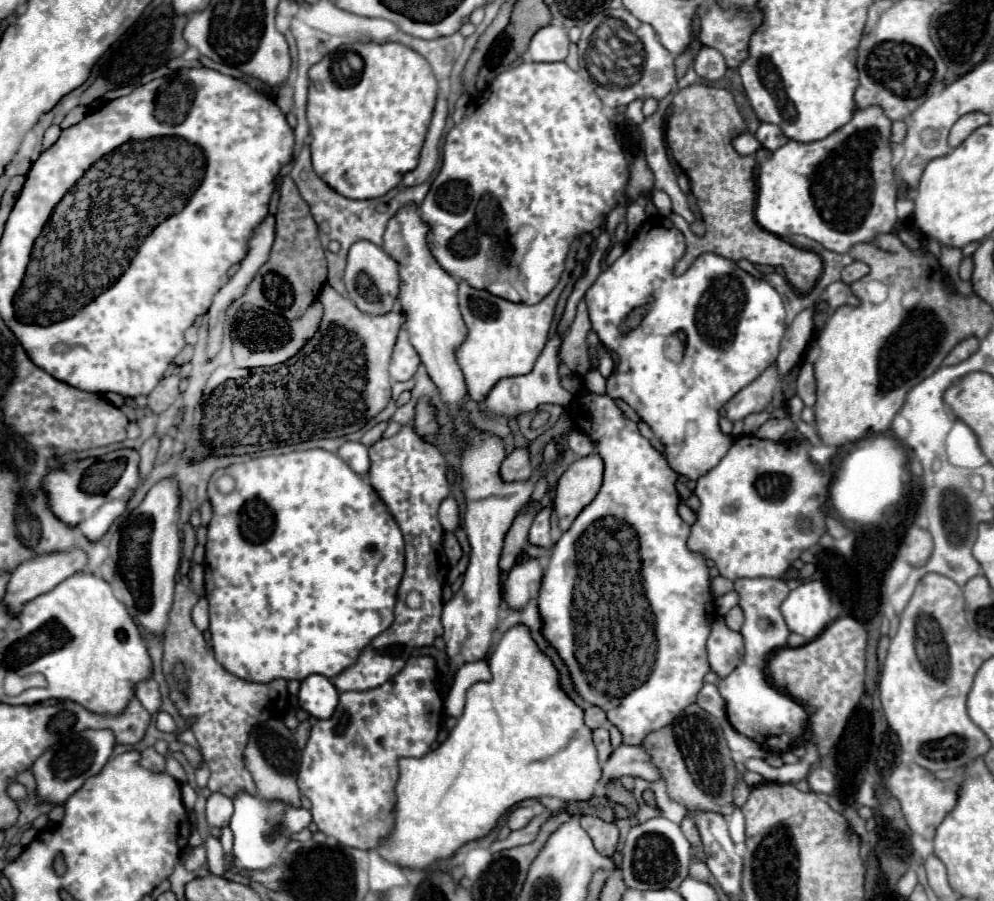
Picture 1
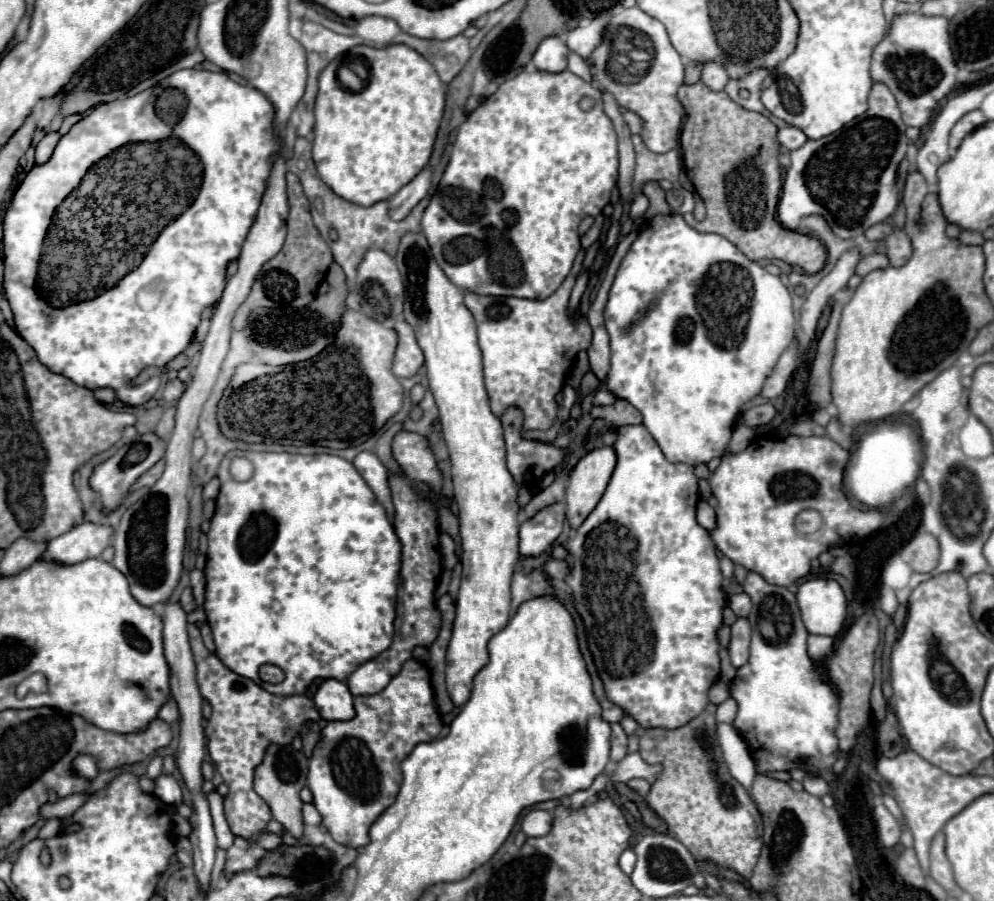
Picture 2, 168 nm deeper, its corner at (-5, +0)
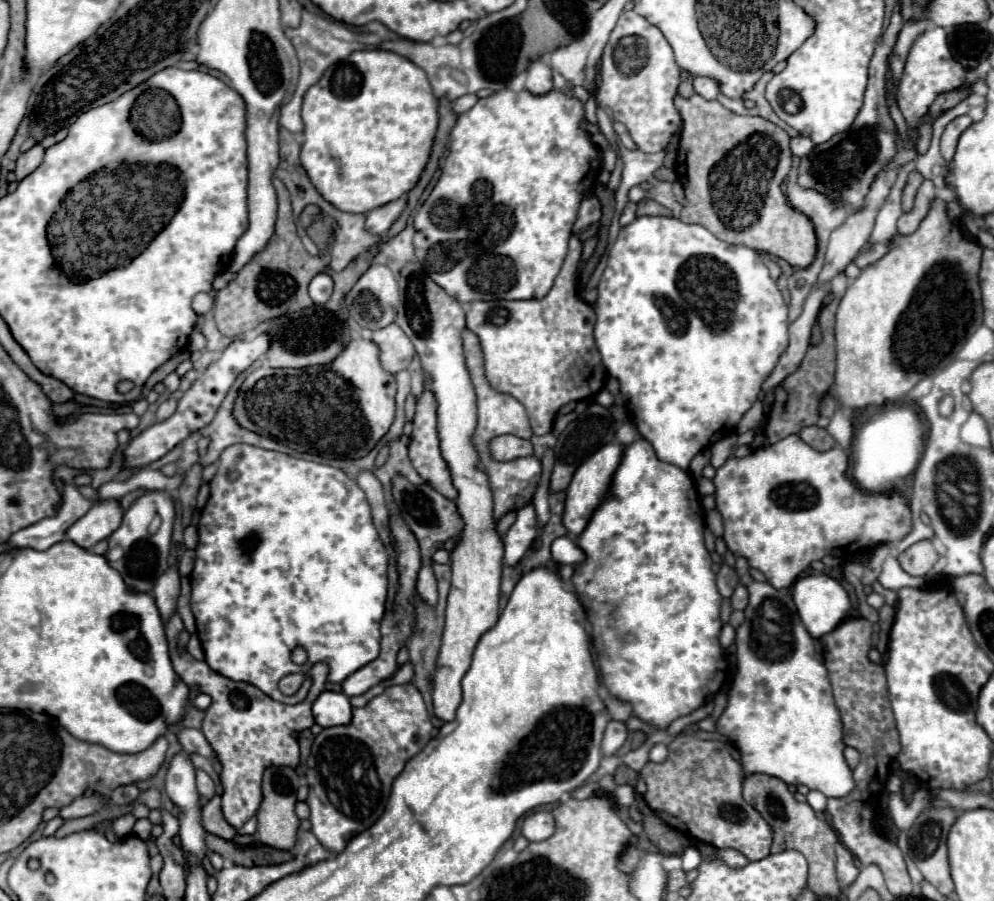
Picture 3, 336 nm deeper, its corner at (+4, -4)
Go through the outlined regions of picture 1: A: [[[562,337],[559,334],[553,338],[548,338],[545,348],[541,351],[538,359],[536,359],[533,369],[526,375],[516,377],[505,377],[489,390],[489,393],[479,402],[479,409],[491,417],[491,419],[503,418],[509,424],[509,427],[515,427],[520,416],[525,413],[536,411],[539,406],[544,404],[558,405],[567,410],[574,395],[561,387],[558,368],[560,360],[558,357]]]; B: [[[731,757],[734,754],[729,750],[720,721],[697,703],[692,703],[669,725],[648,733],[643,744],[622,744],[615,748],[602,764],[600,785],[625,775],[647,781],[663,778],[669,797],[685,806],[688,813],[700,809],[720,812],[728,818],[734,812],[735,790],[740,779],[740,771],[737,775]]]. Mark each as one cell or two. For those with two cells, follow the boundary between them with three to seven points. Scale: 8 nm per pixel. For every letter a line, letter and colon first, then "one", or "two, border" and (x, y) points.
A: one
B: two, border (641, 744), (646, 748), (648, 755), (662, 777)

